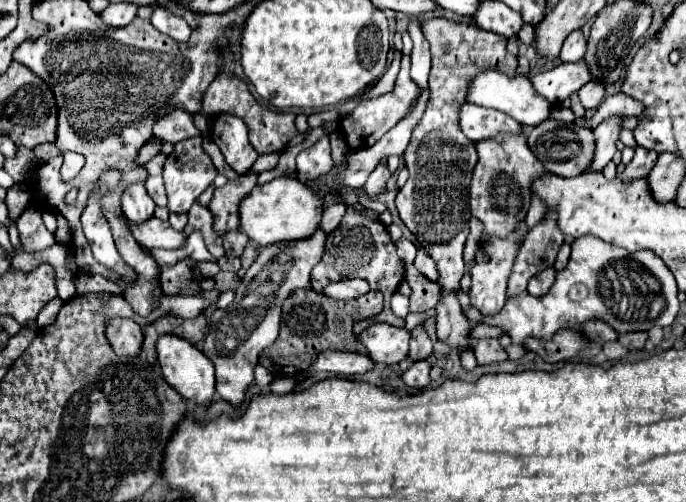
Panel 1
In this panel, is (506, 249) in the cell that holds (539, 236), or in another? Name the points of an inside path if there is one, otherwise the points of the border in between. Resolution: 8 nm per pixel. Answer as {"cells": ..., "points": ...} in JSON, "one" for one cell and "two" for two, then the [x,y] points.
{"cells":"two","points":[[507,298],[506,291],[508,286],[508,277],[510,277],[510,273],[512,273],[512,267],[514,266],[516,255],[520,250],[520,241]]}

